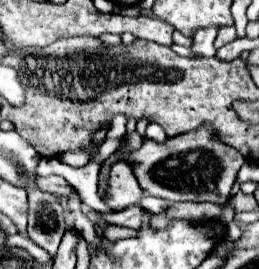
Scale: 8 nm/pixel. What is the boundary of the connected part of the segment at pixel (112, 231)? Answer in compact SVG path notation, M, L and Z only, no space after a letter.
M106 226L106 228L102 230L100 236L106 238L106 240L110 240L110 242L116 242L116 240L120 240L120 238L130 238L130 236L134 236L134 230L130 230L130 228L114 228L114 226Z

